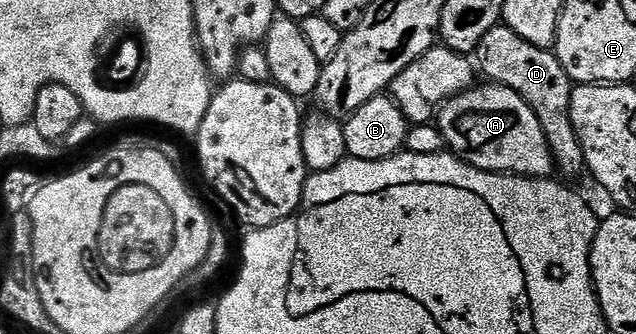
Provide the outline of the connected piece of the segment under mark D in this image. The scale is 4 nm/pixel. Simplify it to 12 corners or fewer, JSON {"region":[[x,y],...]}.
{"region":[[504,24],[476,62],[536,112],[554,165],[583,173],[570,115],[575,83],[553,49]]}

